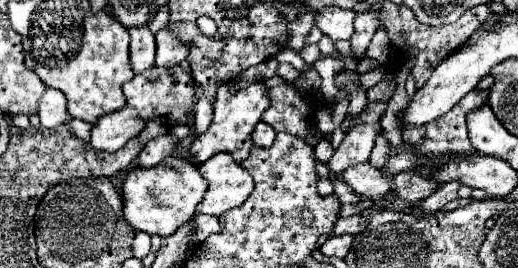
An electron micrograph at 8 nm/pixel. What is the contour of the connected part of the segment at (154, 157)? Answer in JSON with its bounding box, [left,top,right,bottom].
[137,134,177,168]

